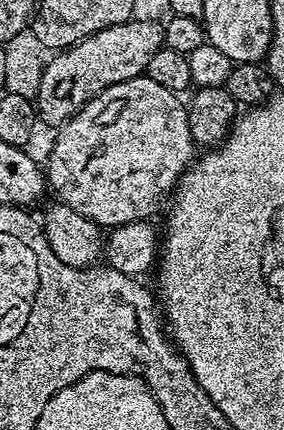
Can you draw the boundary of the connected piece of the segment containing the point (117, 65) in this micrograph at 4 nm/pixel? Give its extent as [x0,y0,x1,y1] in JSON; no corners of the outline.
[34,20,164,127]

